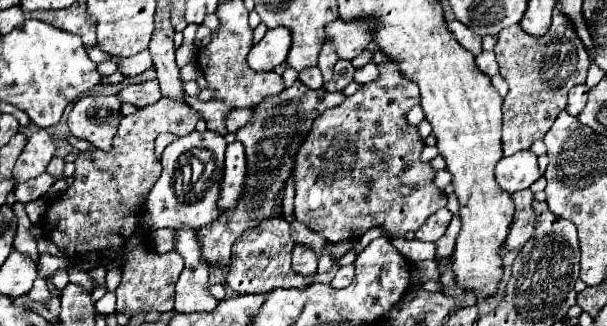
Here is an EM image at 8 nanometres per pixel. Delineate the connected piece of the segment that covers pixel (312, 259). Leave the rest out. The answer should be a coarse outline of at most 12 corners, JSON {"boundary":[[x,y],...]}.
{"boundary":[[294,245],[292,269],[316,275],[316,255],[304,245]]}

